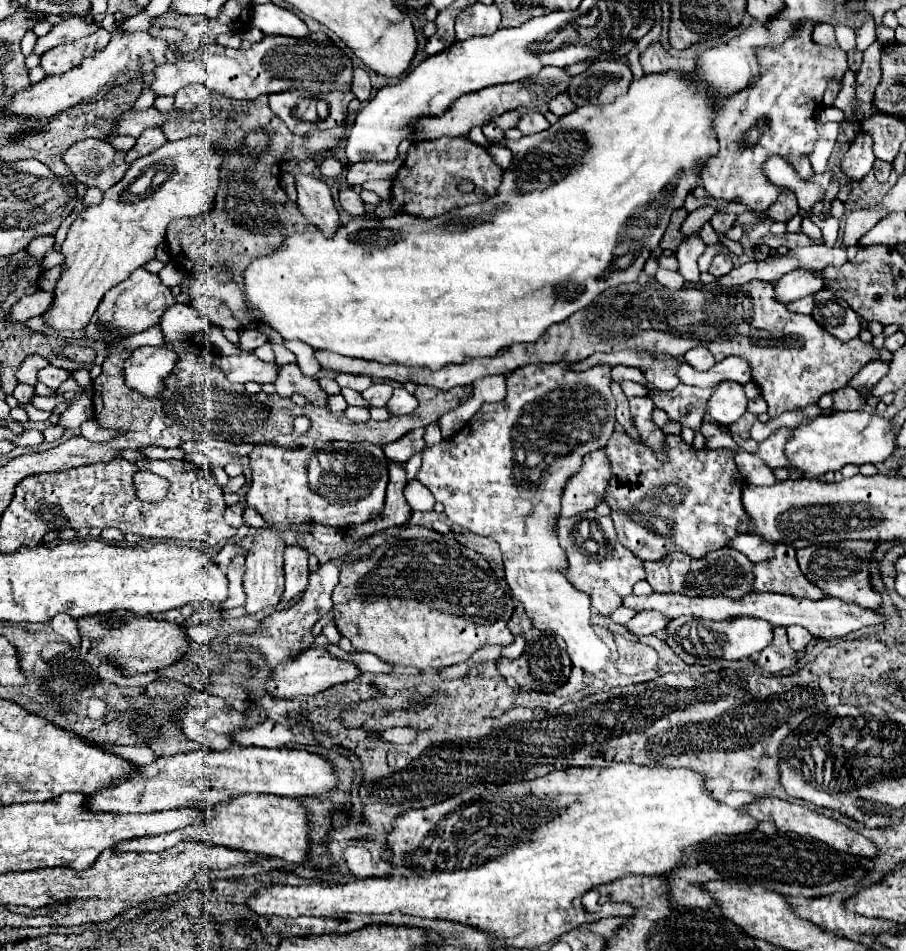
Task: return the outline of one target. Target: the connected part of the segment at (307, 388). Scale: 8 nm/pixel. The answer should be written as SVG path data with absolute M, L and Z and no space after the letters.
M285 364L279 370L275 384L275 392L279 396L293 396L295 392L307 396L311 400L311 404L315 406L325 406L325 398L327 394L323 390L319 390L319 384L315 378L305 376L297 364Z

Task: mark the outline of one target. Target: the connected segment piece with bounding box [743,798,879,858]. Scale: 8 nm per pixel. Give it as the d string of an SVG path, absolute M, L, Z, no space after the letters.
M761 798L761 800L753 802L753 804L747 804L743 810L749 812L759 822L773 820L773 824L777 826L777 830L781 830L781 832L809 834L815 840L821 840L821 842L829 844L831 848L835 848L839 852L849 852L849 854L865 856L865 858L875 858L879 854L879 850L875 848L875 844L871 840L867 840L865 836L861 836L857 830L851 830L847 824L841 824L841 822L837 822L837 820L825 816L825 814L819 814L817 810L801 806L801 804L791 804L791 802L785 802L785 800L779 800L779 798Z

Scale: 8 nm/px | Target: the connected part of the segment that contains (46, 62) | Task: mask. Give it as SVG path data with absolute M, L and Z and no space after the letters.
M97 28L93 36L85 36L83 40L75 40L69 44L61 44L57 48L51 48L41 56L41 68L45 74L61 74L69 68L75 68L81 64L85 56L91 56L95 50L105 48L105 44L111 40L111 32L105 28Z

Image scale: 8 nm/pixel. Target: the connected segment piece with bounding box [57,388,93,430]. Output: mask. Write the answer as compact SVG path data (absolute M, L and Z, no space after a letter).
M85 388L75 394L73 402L59 414L57 426L63 428L79 428L81 422L89 420L93 416L93 402L91 402L91 388Z

